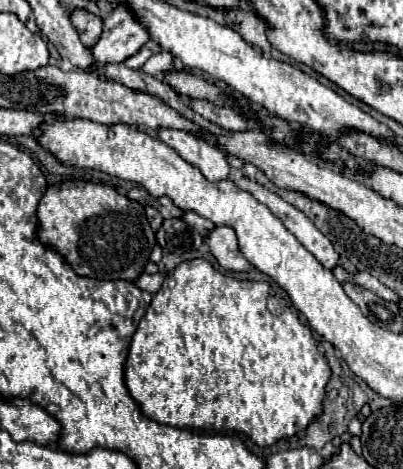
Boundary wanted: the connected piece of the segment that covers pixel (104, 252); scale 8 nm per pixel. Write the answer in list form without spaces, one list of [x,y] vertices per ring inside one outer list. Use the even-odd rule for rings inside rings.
[[[80,181],[48,187],[38,203],[40,243],[66,259],[82,277],[106,281],[136,281],[148,263],[154,231],[148,225],[144,207],[110,185]]]

